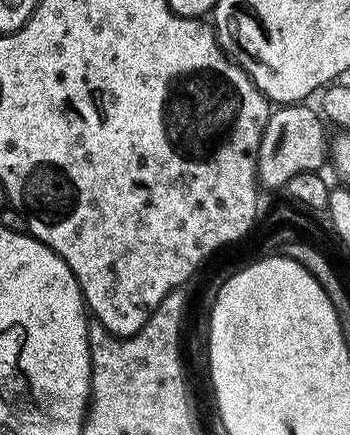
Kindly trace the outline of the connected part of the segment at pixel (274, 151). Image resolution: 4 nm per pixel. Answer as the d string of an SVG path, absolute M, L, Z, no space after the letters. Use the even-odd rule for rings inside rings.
M304 102L286 103L270 110L269 120L257 150L257 177L262 188L284 188L285 183L291 181L291 177L299 177L299 173L320 172L324 163L326 166L327 160L331 155L331 147L327 139L325 143L326 124L323 122L322 116L314 108L313 112L311 108L305 106L309 105L306 105Z

